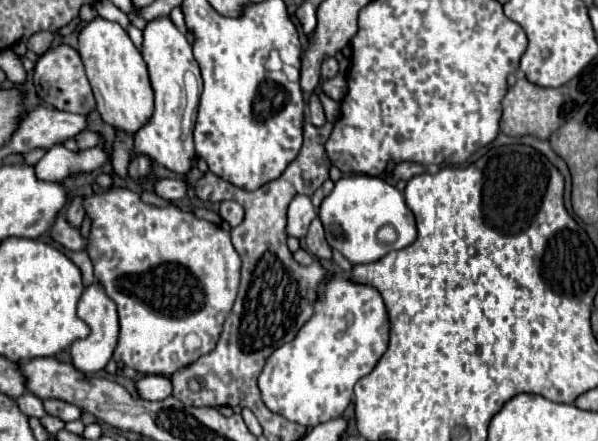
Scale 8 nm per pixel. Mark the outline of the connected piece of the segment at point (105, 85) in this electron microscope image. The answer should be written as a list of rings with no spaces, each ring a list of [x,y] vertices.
[[[95,17],[81,29],[77,51],[93,87],[101,119],[113,129],[125,133],[135,133],[139,127],[143,127],[153,111],[153,91],[147,75],[147,65],[125,29],[119,23]]]

